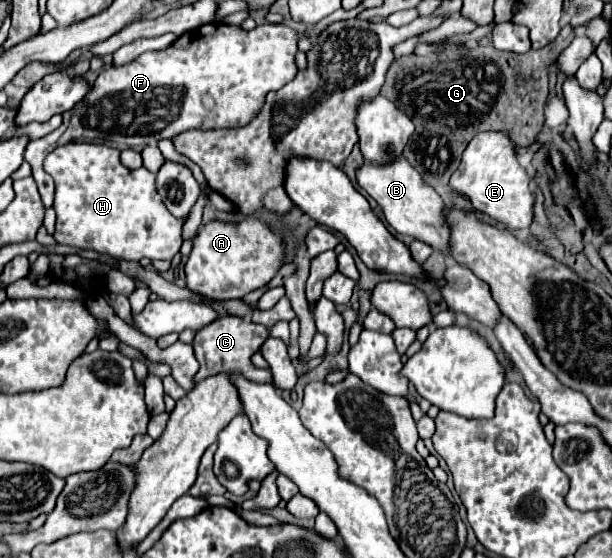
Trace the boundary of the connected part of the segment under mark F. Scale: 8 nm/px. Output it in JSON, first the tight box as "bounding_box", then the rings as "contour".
{"bounding_box":[25,23,297,209],"contour":[[[209,23],[181,35],[173,45],[169,45],[163,51],[141,53],[141,57],[137,57],[137,61],[131,61],[129,65],[111,65],[109,69],[101,71],[93,85],[93,93],[89,93],[89,97],[83,99],[85,103],[81,101],[79,105],[75,105],[75,109],[65,111],[59,129],[41,139],[33,139],[25,149],[25,161],[33,169],[33,179],[37,181],[45,209],[53,205],[55,184],[51,175],[45,173],[43,161],[53,149],[73,139],[79,139],[81,135],[85,139],[101,137],[101,141],[109,145],[145,147],[155,145],[161,139],[171,139],[189,129],[223,129],[247,125],[261,109],[265,95],[269,91],[281,89],[297,75],[295,53],[297,33],[291,27],[257,25],[253,31],[245,31],[241,27],[231,27],[225,23]]]}

